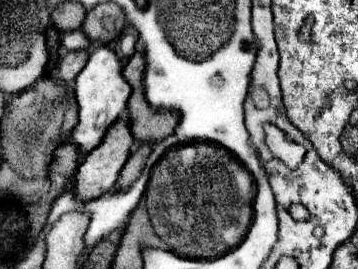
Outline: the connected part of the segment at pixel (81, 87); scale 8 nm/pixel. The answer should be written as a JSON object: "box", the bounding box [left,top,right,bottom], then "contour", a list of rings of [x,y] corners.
{"box":[71,46,131,154],"contour":[[[99,46],[91,52],[87,66],[75,78],[75,98],[79,104],[79,122],[71,130],[71,142],[77,144],[81,154],[91,152],[103,140],[109,124],[113,124],[127,106],[131,86],[121,76],[121,62],[107,46]]]}

